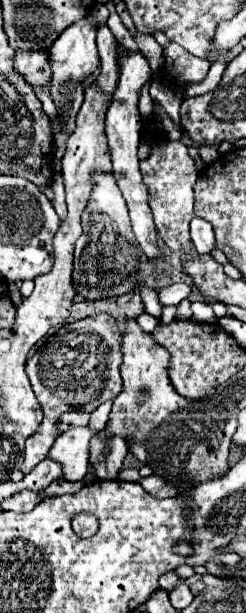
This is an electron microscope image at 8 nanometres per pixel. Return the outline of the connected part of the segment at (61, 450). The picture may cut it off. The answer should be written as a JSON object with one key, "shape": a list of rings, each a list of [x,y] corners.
{"shape":[[[88,426],[68,430],[56,438],[48,458],[62,466],[62,478],[68,482],[80,482],[88,474],[88,442],[98,432]]]}

